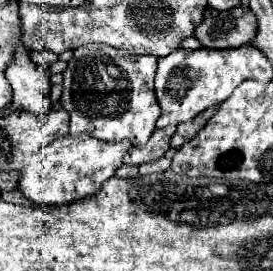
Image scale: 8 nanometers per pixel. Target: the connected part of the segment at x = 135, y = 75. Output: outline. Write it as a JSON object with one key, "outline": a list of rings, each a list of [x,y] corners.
{"outline":[[[87,43],[73,51],[73,57],[63,71],[63,97],[61,105],[71,115],[71,135],[87,133],[103,141],[129,139],[133,145],[145,145],[159,119],[159,105],[153,93],[153,77],[157,69],[157,57],[151,55],[131,55],[123,49],[115,49],[103,43]]]}

